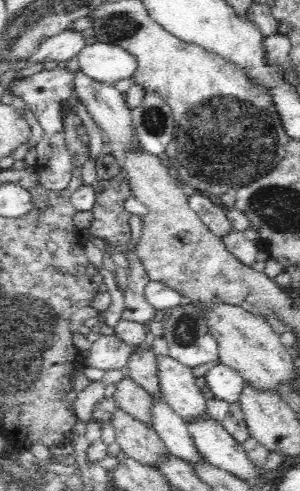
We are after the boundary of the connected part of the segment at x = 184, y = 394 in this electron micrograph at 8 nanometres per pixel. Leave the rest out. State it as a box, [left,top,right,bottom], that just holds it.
[157,356,206,420]

